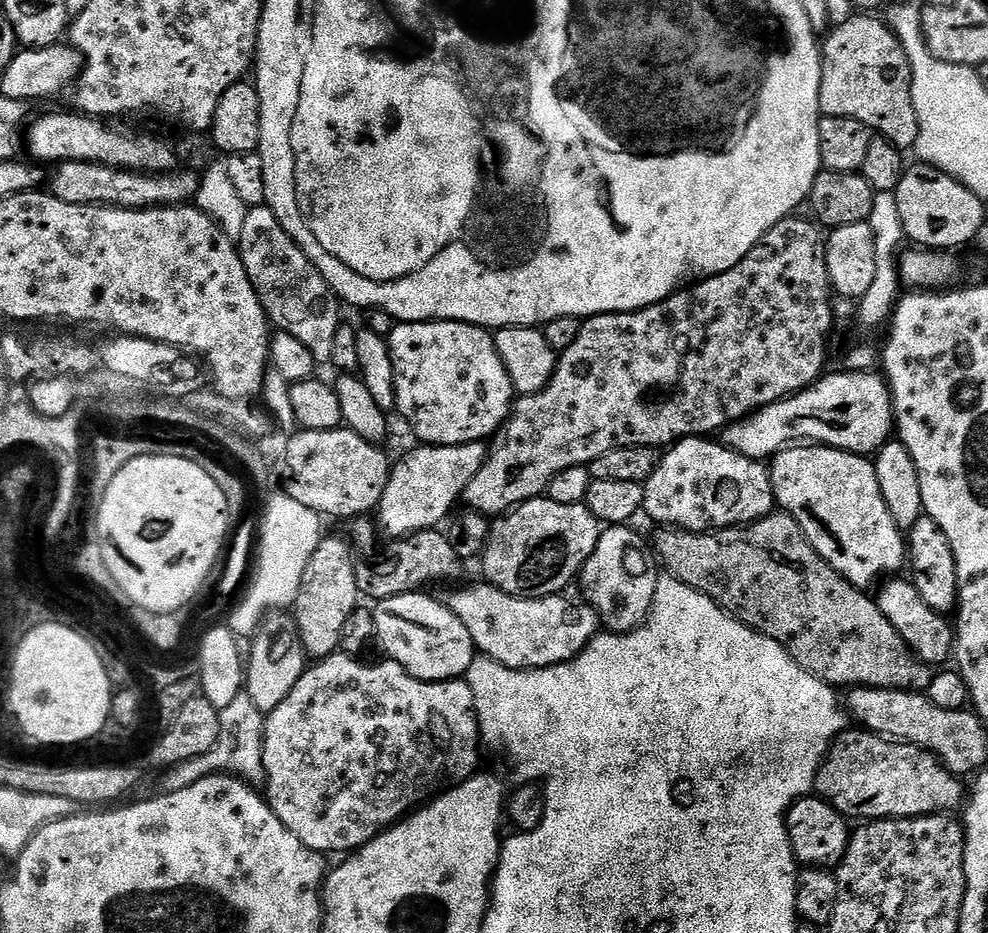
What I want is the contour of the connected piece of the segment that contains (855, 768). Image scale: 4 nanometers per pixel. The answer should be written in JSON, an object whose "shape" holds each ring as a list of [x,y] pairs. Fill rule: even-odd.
{"shape":[[[845,730],[833,740],[828,748],[828,752],[824,756],[823,762],[820,763],[820,769],[816,775],[816,786],[814,789],[815,795],[819,796],[821,800],[825,800],[830,806],[834,806],[834,810],[838,810],[840,815],[845,818],[851,818],[856,822],[871,822],[873,820],[901,820],[907,816],[930,816],[933,814],[952,814],[963,805],[966,799],[966,784],[961,777],[954,775],[950,769],[945,768],[940,759],[933,754],[927,752],[924,748],[919,748],[913,744],[906,744],[891,738],[877,736],[874,732],[867,730]]]}

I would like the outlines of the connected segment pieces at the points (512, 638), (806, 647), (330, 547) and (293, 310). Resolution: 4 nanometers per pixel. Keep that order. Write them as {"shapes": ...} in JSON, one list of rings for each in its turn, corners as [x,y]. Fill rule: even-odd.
{"shapes":[[[[479,582],[456,592],[446,600],[447,606],[460,619],[462,626],[470,630],[470,638],[476,644],[477,653],[489,656],[507,668],[549,668],[555,664],[564,664],[574,659],[589,642],[598,634],[598,612],[587,602],[572,605],[567,595],[542,596],[511,596],[498,590],[490,583]]],[[[773,510],[767,516],[753,522],[753,524],[741,524],[735,528],[718,528],[715,532],[685,532],[671,526],[661,527],[659,531],[660,533],[656,536],[654,555],[667,575],[702,594],[706,594],[706,598],[710,598],[718,607],[723,608],[736,620],[741,620],[743,624],[750,626],[756,632],[762,633],[766,638],[774,638],[774,642],[781,644],[790,654],[790,658],[794,658],[794,662],[798,662],[798,666],[802,666],[802,670],[814,674],[820,680],[825,680],[827,684],[840,690],[850,688],[894,688],[901,692],[910,692],[927,689],[928,683],[932,681],[933,669],[917,660],[916,655],[909,650],[904,639],[898,634],[898,630],[894,630],[894,626],[890,626],[886,614],[882,614],[882,610],[876,605],[875,599],[871,595],[868,597],[869,593],[867,591],[855,588],[850,581],[842,578],[842,574],[835,572],[812,549],[806,534],[802,534],[802,526],[798,526],[798,522],[790,513],[783,510]]],[[[325,535],[306,566],[306,574],[302,574],[302,586],[294,605],[294,619],[309,657],[323,658],[339,649],[342,630],[346,630],[350,614],[354,614],[358,607],[361,595],[356,585],[357,561],[352,560],[352,556],[354,549],[345,537],[343,540],[340,536]]],[[[267,206],[249,207],[242,234],[238,238],[238,247],[246,274],[269,321],[279,331],[294,334],[294,338],[298,338],[298,342],[302,342],[302,346],[314,354],[317,365],[331,365],[334,334],[342,323],[341,301],[329,290],[322,274],[318,274],[318,270],[309,262],[306,254],[302,254],[300,247],[291,240]]]]}

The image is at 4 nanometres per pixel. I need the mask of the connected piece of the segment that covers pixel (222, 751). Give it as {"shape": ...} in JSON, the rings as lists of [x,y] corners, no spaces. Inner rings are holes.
{"shape":[[[241,694],[230,702],[230,706],[220,709],[220,725],[218,726],[218,742],[206,750],[198,758],[190,758],[190,762],[182,762],[167,769],[160,780],[159,791],[177,792],[186,790],[186,786],[194,786],[207,776],[239,776],[246,784],[260,786],[265,783],[264,763],[262,762],[262,746],[264,745],[264,717],[265,713],[250,702],[246,694]]]}

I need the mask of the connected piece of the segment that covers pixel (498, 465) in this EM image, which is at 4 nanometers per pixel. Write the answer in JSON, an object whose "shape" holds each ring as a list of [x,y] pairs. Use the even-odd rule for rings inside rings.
{"shape":[[[785,218],[778,221],[773,228],[769,228],[760,242],[752,247],[750,254],[746,254],[746,258],[738,262],[738,266],[730,266],[730,270],[722,274],[695,281],[691,286],[681,288],[679,292],[666,297],[654,306],[639,308],[637,312],[611,312],[605,316],[587,317],[580,325],[578,338],[574,338],[574,346],[559,353],[552,381],[542,390],[529,396],[520,396],[513,403],[512,415],[504,421],[504,426],[498,433],[499,439],[504,439],[504,445],[501,448],[491,449],[488,461],[484,463],[482,470],[478,470],[478,474],[474,474],[474,478],[466,486],[462,497],[463,503],[468,503],[465,505],[471,511],[480,512],[489,518],[499,517],[520,504],[525,504],[527,500],[543,497],[548,484],[558,474],[562,474],[562,470],[585,467],[594,462],[594,458],[602,458],[602,454],[606,454],[609,450],[618,450],[626,446],[648,446],[659,449],[660,444],[668,446],[685,438],[704,438],[712,434],[708,432],[719,433],[735,420],[742,420],[757,412],[759,408],[770,406],[775,400],[784,400],[787,396],[793,396],[795,392],[801,392],[802,389],[815,384],[826,372],[824,363],[828,360],[828,335],[832,332],[832,324],[834,325],[832,315],[834,293],[824,257],[825,233],[811,219],[808,219],[809,221],[796,219]]]}

